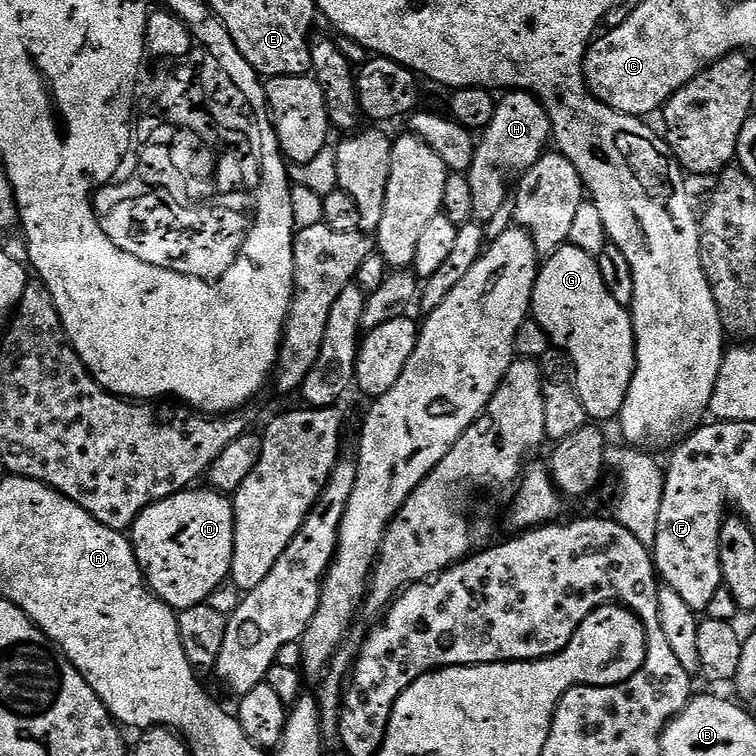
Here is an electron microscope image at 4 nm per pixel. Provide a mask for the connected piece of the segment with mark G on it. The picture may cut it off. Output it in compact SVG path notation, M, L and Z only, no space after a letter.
M569 243L547 257L536 273L530 316L546 330L553 345L567 352L574 362L578 374L576 389L589 421L615 421L634 378L636 335L631 311L614 302L614 294L606 290L596 257Z

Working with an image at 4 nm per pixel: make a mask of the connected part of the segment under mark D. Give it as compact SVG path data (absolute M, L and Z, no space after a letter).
M200 487L175 492L170 498L154 502L146 510L142 510L142 514L138 514L130 529L132 549L136 552L136 561L144 572L148 587L159 600L177 610L205 603L210 594L214 594L214 590L218 590L218 586L229 579L232 571L236 529L232 500L225 493Z

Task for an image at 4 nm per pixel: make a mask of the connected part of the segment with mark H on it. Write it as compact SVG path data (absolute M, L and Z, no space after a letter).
M508 90L497 99L494 118L490 118L490 126L486 126L479 137L472 165L466 173L470 182L472 215L477 221L487 222L494 217L510 194L508 179L512 172L520 174L534 166L552 139L552 123L537 96L531 92Z

